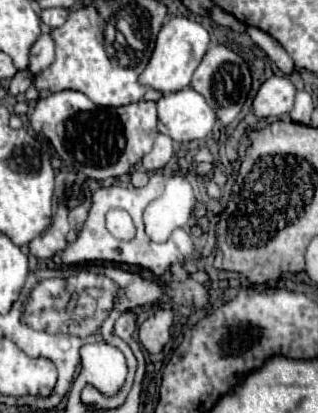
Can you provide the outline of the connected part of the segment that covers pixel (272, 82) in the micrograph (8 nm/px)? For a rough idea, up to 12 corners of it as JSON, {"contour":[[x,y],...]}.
{"contour":[[287,75],[261,85],[253,113],[261,119],[293,109],[297,89]]}

